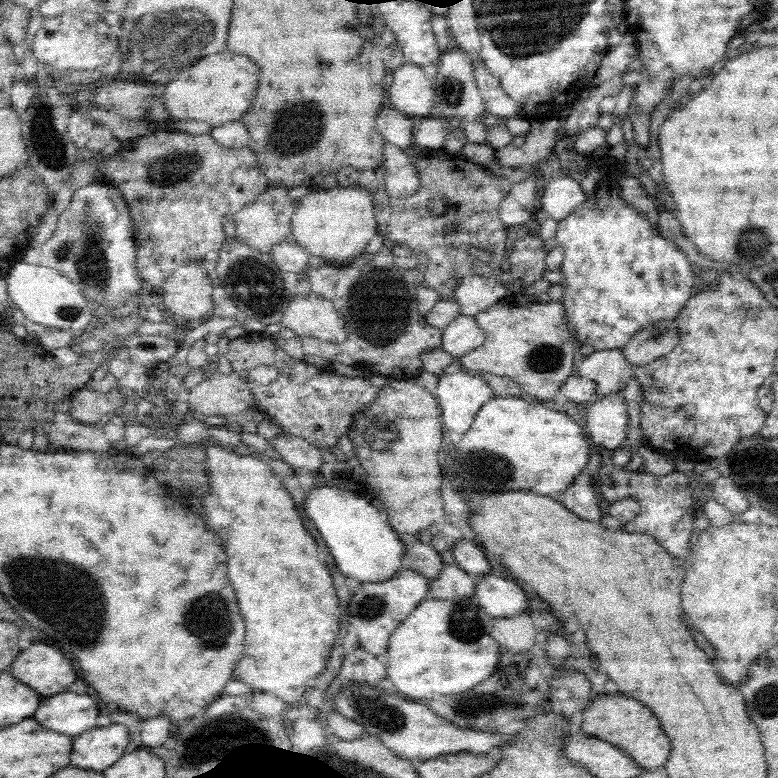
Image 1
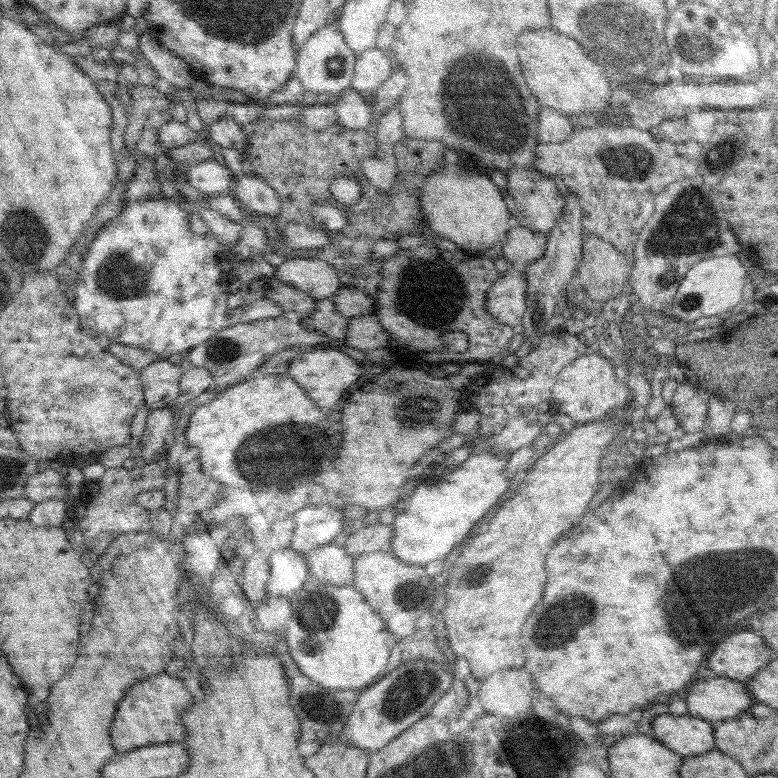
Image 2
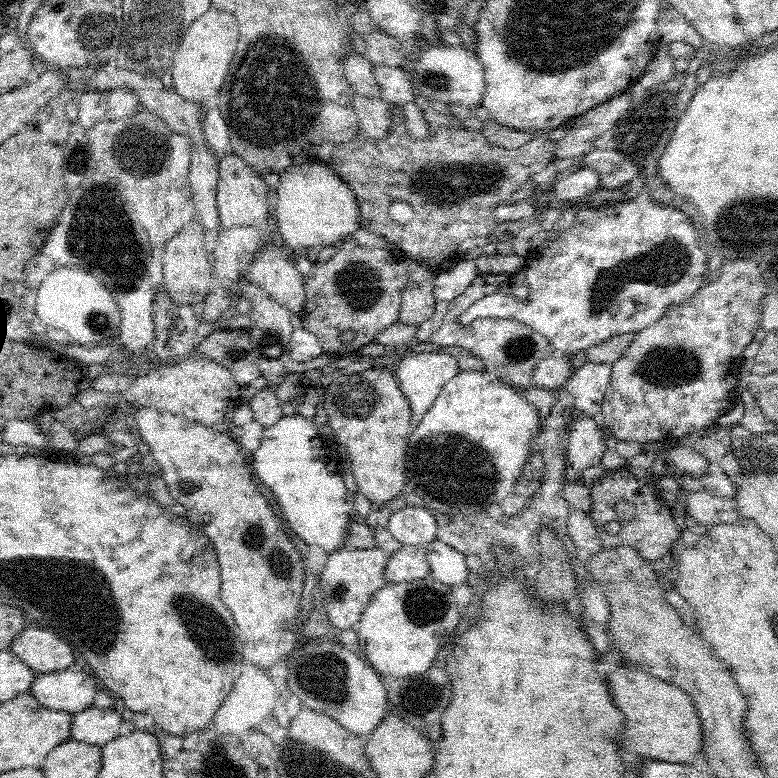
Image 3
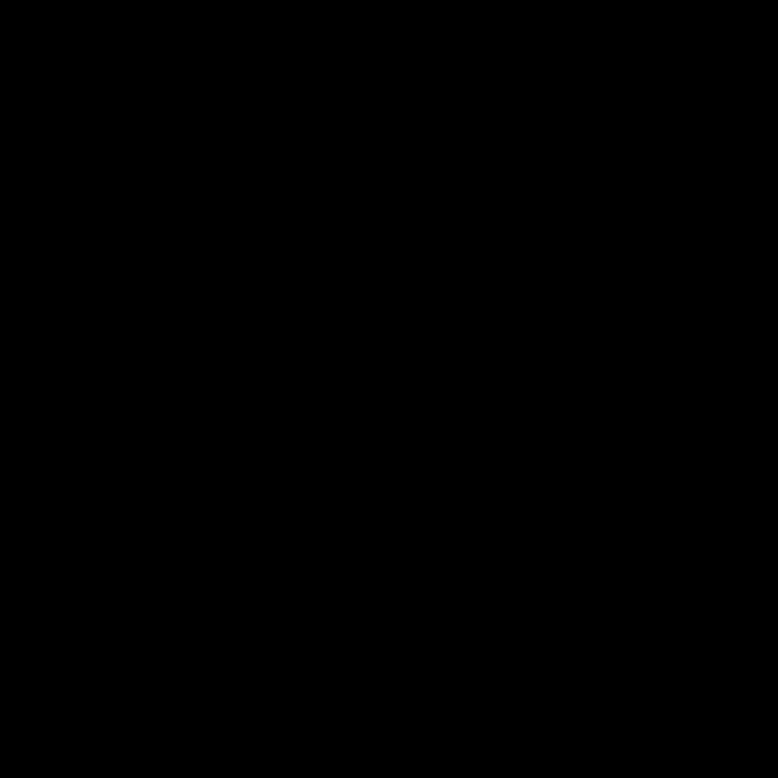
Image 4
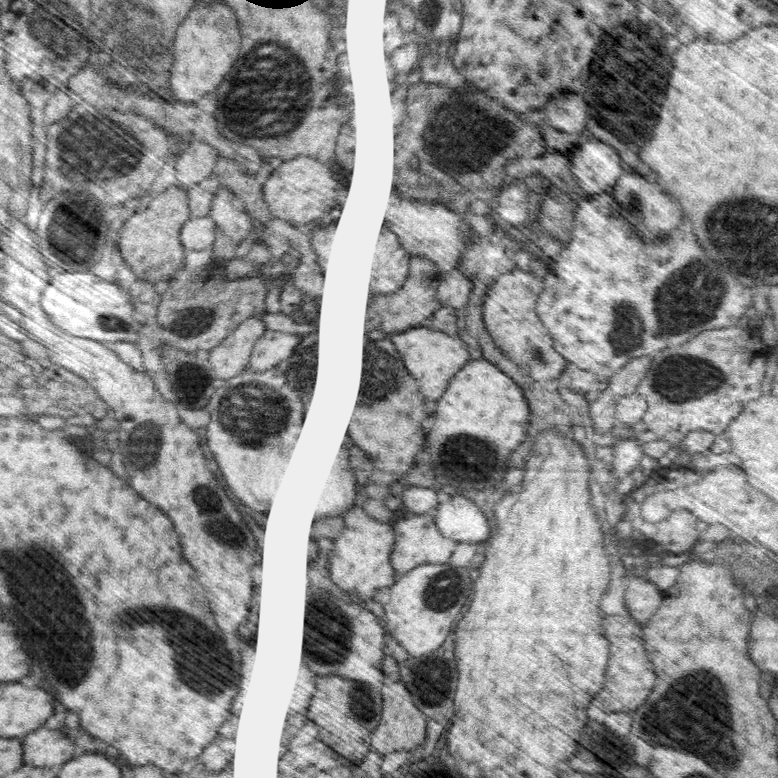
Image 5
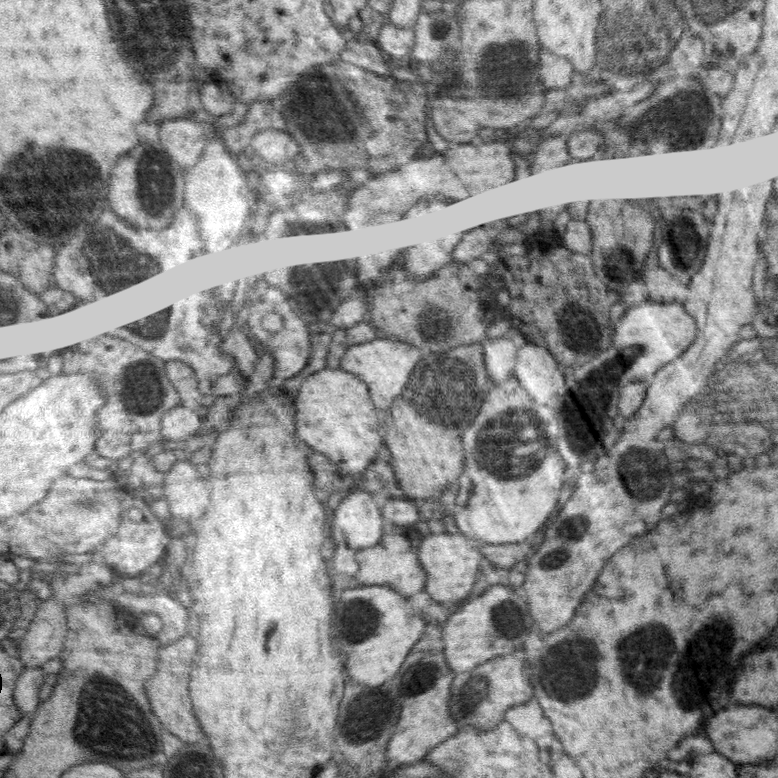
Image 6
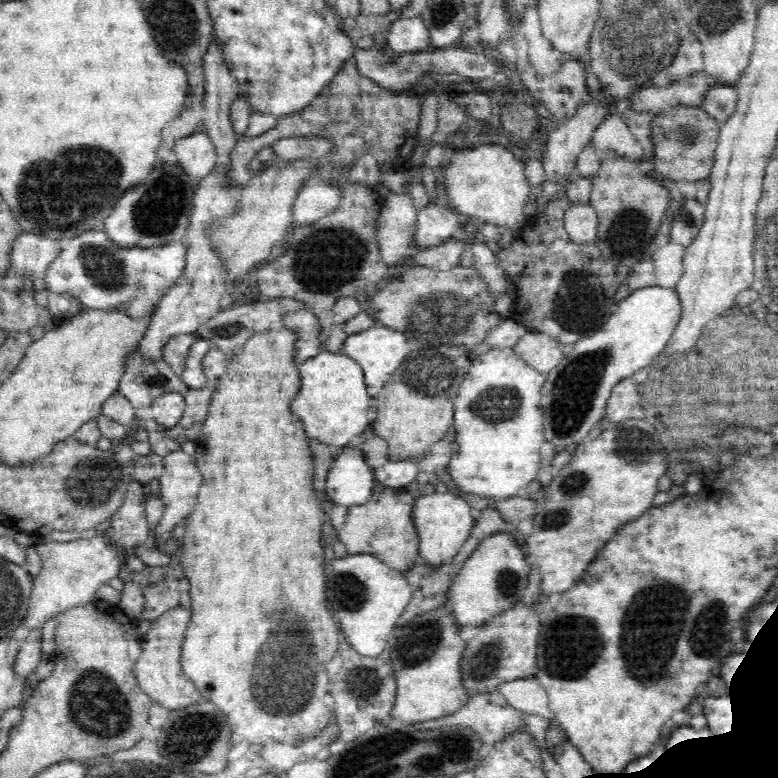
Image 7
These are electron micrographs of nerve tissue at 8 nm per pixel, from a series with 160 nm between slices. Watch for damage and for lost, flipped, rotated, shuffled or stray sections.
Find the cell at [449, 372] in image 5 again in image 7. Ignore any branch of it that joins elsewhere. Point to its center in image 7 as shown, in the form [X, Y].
[381, 350]

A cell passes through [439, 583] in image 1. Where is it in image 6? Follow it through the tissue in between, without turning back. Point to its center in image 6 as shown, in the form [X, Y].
[394, 563]

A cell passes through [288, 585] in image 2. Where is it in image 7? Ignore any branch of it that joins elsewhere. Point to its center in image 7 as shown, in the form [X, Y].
[350, 483]

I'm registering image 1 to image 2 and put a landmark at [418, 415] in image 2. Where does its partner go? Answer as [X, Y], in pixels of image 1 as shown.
[375, 420]

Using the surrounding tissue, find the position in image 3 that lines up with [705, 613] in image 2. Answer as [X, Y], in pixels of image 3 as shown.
[80, 617]

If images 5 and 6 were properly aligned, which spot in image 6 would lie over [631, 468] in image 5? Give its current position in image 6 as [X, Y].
[172, 484]

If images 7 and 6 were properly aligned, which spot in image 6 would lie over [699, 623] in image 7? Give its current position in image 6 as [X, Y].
[693, 665]

